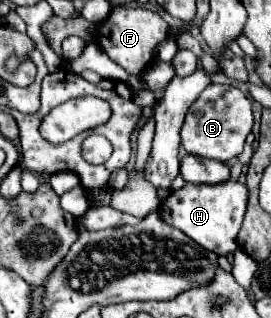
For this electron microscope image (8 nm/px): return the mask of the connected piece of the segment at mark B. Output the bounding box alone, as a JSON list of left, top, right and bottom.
[181,85,253,163]

